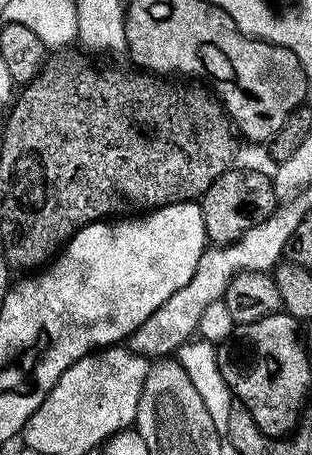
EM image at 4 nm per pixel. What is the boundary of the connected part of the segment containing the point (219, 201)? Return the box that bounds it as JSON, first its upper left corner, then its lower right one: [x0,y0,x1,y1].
[199,166,279,246]

